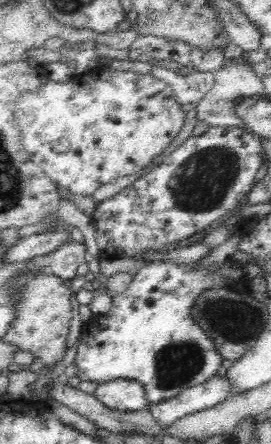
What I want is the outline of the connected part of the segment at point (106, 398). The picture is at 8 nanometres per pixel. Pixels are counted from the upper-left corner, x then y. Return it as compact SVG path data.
M125 378L98 385L94 396L108 409L119 412L135 412L148 406L141 383Z

